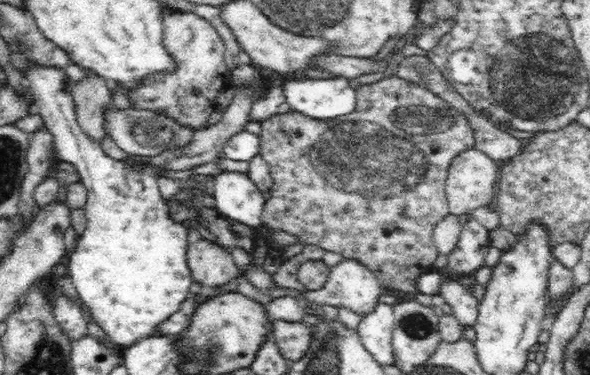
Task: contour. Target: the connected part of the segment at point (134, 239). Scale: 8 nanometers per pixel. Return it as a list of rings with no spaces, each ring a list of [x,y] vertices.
[[[27,61],[23,78],[35,99],[35,112],[40,114],[45,128],[53,136],[57,158],[73,164],[79,170],[81,183],[89,193],[87,203],[84,204],[86,229],[77,238],[76,246],[72,249],[67,276],[75,286],[78,303],[88,309],[89,318],[103,336],[103,341],[115,343],[123,347],[123,350],[128,349],[140,340],[149,338],[155,327],[175,314],[182,302],[191,296],[189,288],[194,279],[186,257],[187,229],[168,213],[170,208],[167,208],[167,201],[163,200],[157,188],[157,176],[149,172],[135,172],[121,160],[109,158],[101,149],[100,142],[94,142],[81,131],[76,119],[73,83],[65,74],[65,68]]]

